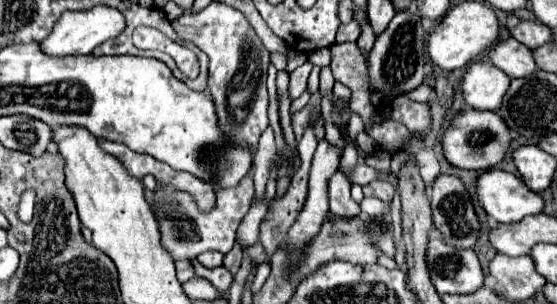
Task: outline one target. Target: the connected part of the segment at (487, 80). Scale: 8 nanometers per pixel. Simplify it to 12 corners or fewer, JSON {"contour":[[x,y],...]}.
{"contour":[[471,62],[461,92],[475,110],[499,108],[511,78]]}

